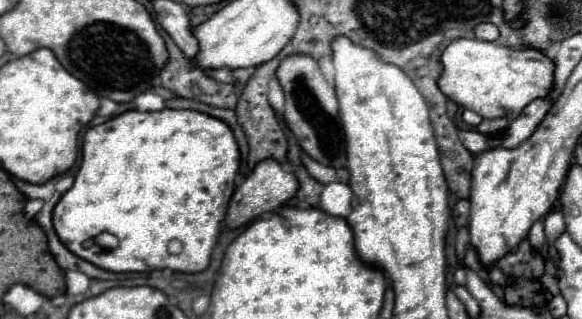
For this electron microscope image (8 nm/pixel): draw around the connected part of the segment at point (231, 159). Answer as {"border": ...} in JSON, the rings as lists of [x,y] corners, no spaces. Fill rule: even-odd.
{"border":[[[129,110],[85,132],[81,168],[73,188],[61,196],[53,210],[53,226],[73,254],[111,272],[151,272],[155,268],[203,272],[209,266],[239,168],[239,148],[225,122],[195,110]],[[101,232],[117,236],[119,246],[105,250],[95,244]]]}

